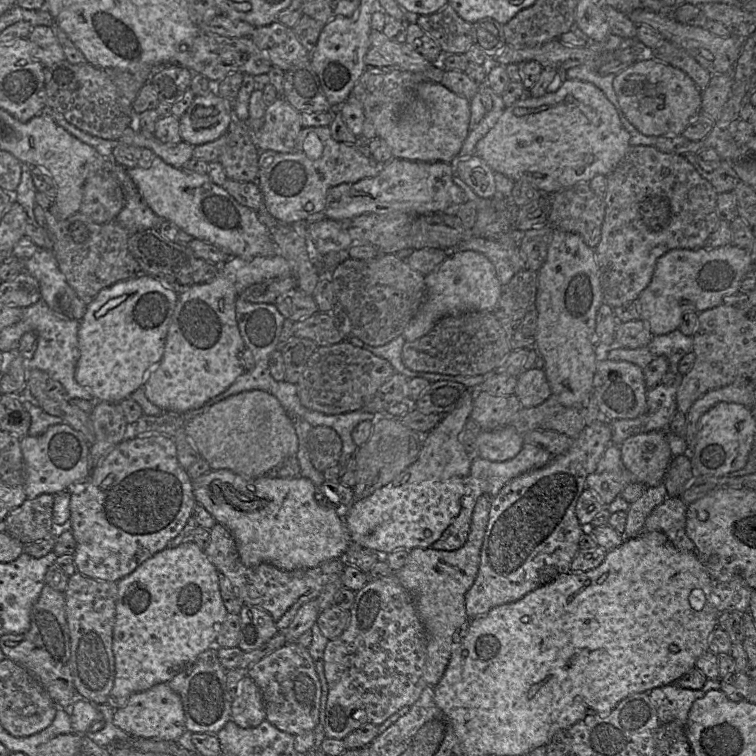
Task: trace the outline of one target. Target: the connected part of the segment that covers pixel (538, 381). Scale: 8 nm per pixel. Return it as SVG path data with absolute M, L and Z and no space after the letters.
M536 367L523 371L517 377L515 395L523 408L542 404L551 396L545 372Z

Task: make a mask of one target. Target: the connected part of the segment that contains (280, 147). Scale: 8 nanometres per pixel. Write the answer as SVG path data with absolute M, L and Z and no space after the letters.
M278 97L267 106L263 126L258 131L251 130L251 137L261 152L272 150L291 153L302 128L301 112L292 107L284 97Z

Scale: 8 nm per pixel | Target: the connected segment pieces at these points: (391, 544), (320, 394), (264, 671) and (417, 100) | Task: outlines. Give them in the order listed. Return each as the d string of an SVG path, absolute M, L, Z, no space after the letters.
M467 388L462 404L442 417L437 426L425 435L418 459L370 497L353 502L343 517L349 531L350 543L355 542L385 557L396 550L411 551L415 548L430 548L440 539L460 513L461 499L466 489L466 478L470 474L472 457L468 455L461 442L461 433L470 419L473 401L473 394Z
M343 340L329 346L318 346L308 359L296 384L297 395L304 407L323 414L334 415L362 410L395 373L386 359L352 345L349 340Z
M298 642L286 643L254 664L248 670L248 676L262 693L268 722L294 736L314 731L319 724L321 682L308 648Z
M421 81L416 86L415 96L396 121L379 126L377 135L386 141L394 158L449 163L459 153L470 131L470 115L470 100L453 93L442 83Z

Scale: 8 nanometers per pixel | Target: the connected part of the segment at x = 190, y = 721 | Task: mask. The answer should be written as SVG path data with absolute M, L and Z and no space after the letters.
M217 646L204 651L188 669L168 682L181 698L186 730L192 733L216 735L231 720L233 698L227 688L227 670L221 665L217 651Z

